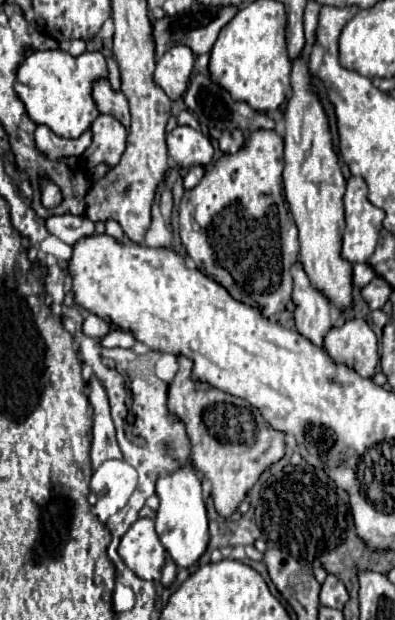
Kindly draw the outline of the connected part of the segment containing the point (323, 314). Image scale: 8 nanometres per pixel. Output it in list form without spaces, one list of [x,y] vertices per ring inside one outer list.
[[[299,262],[291,268],[293,276],[293,304],[295,304],[295,328],[301,336],[311,340],[315,346],[323,346],[325,334],[331,330],[341,312],[329,304],[329,300],[311,286],[303,266]]]

